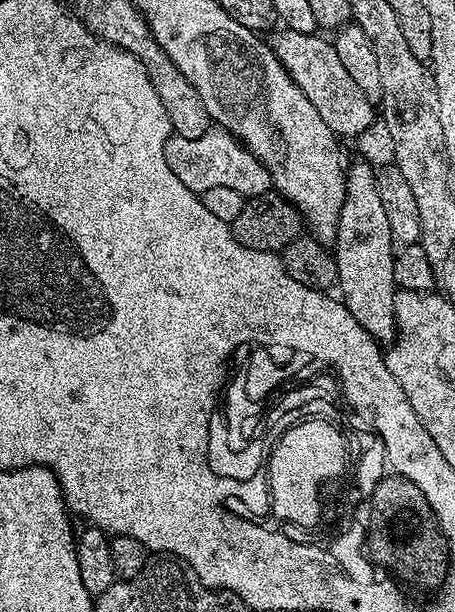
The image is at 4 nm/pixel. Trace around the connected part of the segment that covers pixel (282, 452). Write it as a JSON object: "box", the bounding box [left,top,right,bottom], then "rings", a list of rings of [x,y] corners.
{"box":[270,423,343,526],"rings":[[[304,423],[297,427],[280,440],[274,449],[274,454],[270,457],[270,484],[274,492],[275,510],[281,516],[287,516],[298,523],[312,523],[318,526],[324,514],[324,506],[321,505],[321,495],[323,499],[323,488],[331,481],[333,474],[338,474],[339,467],[342,467],[343,446],[339,440],[339,435],[332,431],[325,423]]]}

